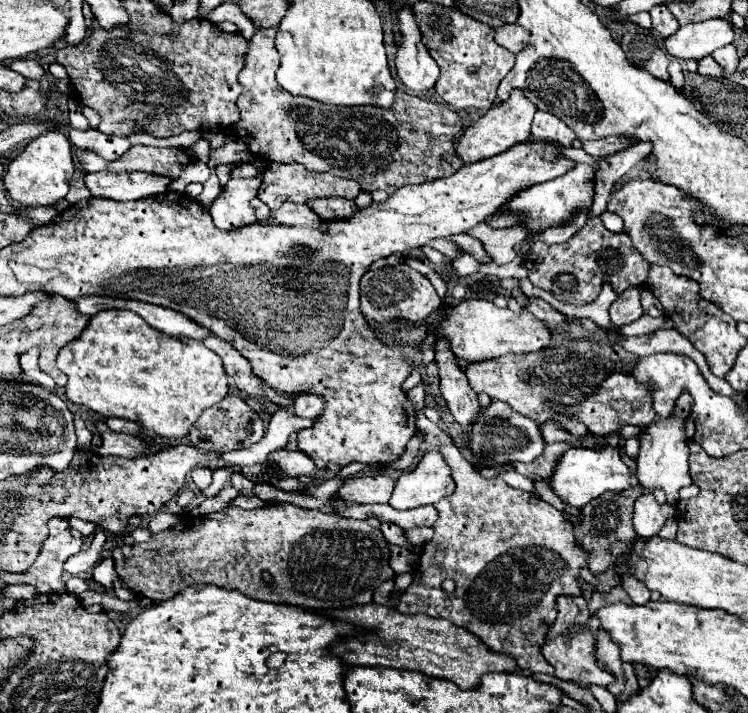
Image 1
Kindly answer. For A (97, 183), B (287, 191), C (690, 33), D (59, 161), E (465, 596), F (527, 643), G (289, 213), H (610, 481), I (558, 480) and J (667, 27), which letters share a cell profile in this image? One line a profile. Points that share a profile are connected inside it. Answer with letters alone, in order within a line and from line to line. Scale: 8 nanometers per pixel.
A
B
C
D
E F
G
H I
J

